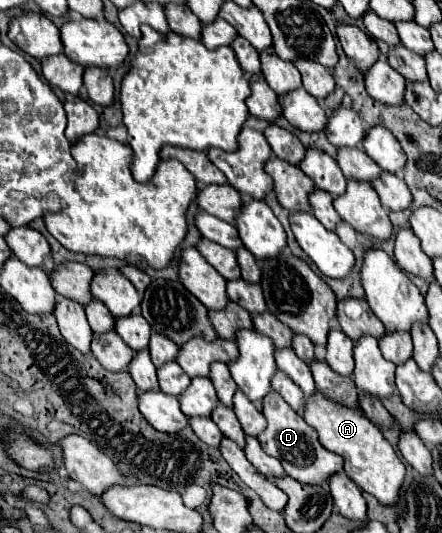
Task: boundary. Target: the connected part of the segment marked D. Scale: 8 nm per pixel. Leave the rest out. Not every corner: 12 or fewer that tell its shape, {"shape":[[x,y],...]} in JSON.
{"shape":[[271,391],[263,399],[263,451],[299,483],[343,471],[317,431]]}

